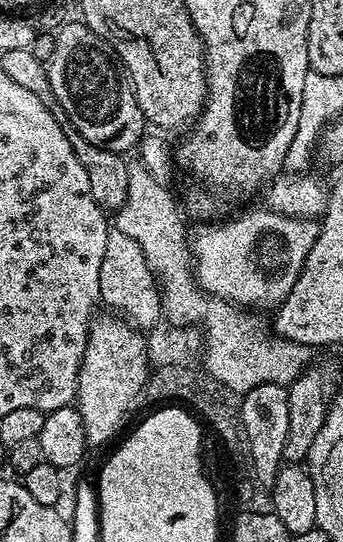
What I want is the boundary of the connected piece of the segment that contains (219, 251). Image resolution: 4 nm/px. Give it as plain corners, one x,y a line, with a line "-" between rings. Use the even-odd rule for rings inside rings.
133,164
128,171
126,203
114,214
114,225
138,243
146,263
158,278
162,290
163,316
166,321
168,319
168,325
199,326
203,336
203,368
239,395
250,392
262,383
285,387
291,385
313,360
313,350
271,332
268,334
263,323
252,314
255,312
245,311
226,302
226,295
220,298
211,296
213,291
226,291
226,277
230,277
232,269
236,269
236,261
230,259
234,253
230,251
230,245
234,243
230,233
234,227
228,227
228,219
221,220
217,225
206,226
192,241
192,253
196,256
196,277
205,289
205,294
196,286
192,278
192,257
188,254
188,241
184,238
184,225
180,222
175,199
168,194
168,187
154,179
154,175
150,175
150,171
146,171
143,165

